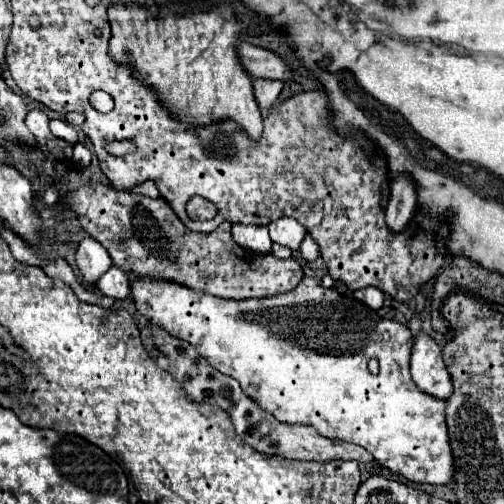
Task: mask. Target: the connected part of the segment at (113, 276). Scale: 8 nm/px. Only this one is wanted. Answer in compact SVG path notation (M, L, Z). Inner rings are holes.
M110 266L110 270L100 276L96 286L102 294L112 298L126 298L130 294L130 280L118 266Z

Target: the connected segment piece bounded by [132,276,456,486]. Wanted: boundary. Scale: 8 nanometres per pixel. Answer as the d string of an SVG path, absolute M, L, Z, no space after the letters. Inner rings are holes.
M304 276L292 292L258 300L224 300L168 284L168 280L132 280L132 296L140 314L152 324L162 324L170 334L194 344L214 368L236 378L242 390L278 420L310 424L326 438L360 444L380 466L412 482L428 482L434 486L450 486L456 482L454 454L446 428L446 402L422 392L414 384L408 368L412 332L398 320L382 320L360 300L342 296L334 288L324 288L310 276ZM370 358L380 362L378 376L372 376L366 368Z

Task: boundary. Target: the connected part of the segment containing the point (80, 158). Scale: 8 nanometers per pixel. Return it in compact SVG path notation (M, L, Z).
M76 142L76 144L74 144L74 156L72 156L72 160L74 160L76 164L80 164L82 168L86 168L86 166L90 164L90 158L92 158L90 148L88 148L86 144L82 144L82 142Z

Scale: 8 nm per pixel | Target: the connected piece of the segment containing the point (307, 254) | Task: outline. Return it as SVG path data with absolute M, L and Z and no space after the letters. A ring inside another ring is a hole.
M306 236L302 240L300 252L302 252L302 258L304 260L316 260L320 256L320 248L318 248L318 244L316 244L316 240L312 236Z

